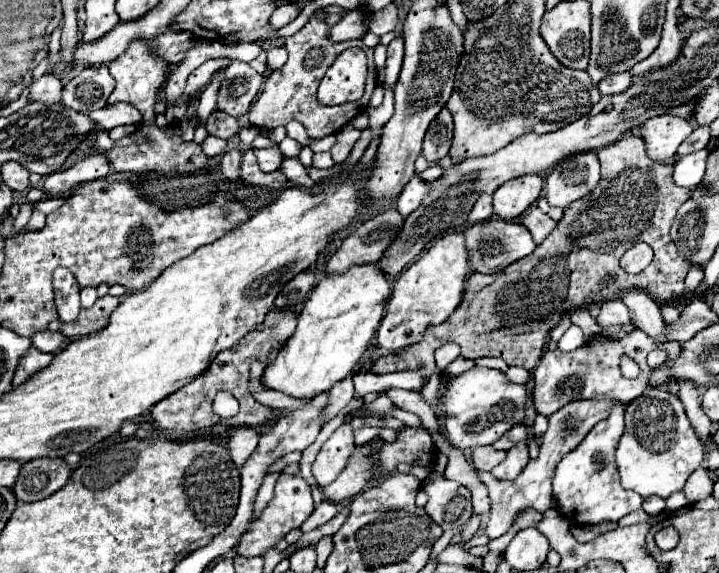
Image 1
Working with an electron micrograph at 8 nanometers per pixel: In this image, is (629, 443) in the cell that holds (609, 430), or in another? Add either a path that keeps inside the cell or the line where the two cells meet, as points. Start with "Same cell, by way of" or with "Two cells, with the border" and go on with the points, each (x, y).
Two cells, with the border (624, 404), (625, 432), (622, 438), (620, 438), (620, 443), (615, 451), (616, 464), (618, 465), (621, 485), (626, 490), (637, 492), (643, 499)

